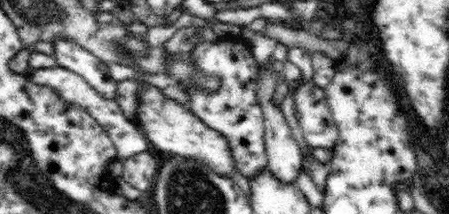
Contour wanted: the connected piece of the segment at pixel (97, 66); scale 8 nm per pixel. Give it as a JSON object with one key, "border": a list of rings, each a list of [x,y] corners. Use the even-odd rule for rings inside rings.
{"border":[[[54,37],[50,41],[55,49],[57,65],[81,75],[104,99],[116,97],[117,82],[110,76],[107,64],[84,49],[73,39]]]}

